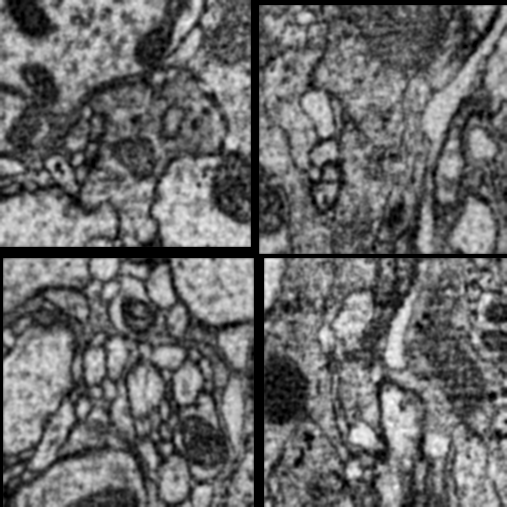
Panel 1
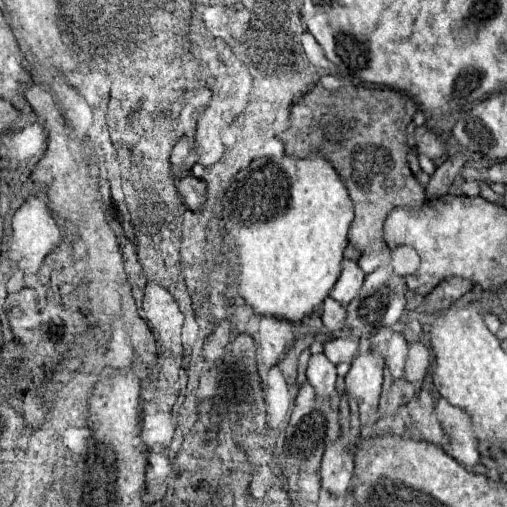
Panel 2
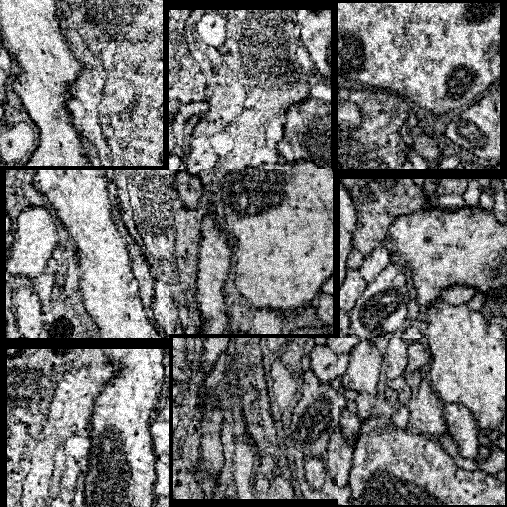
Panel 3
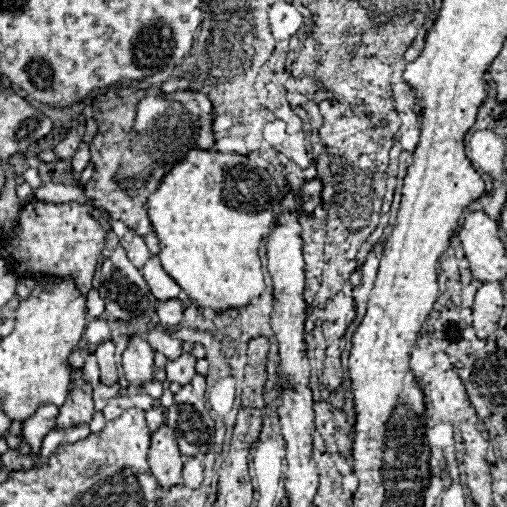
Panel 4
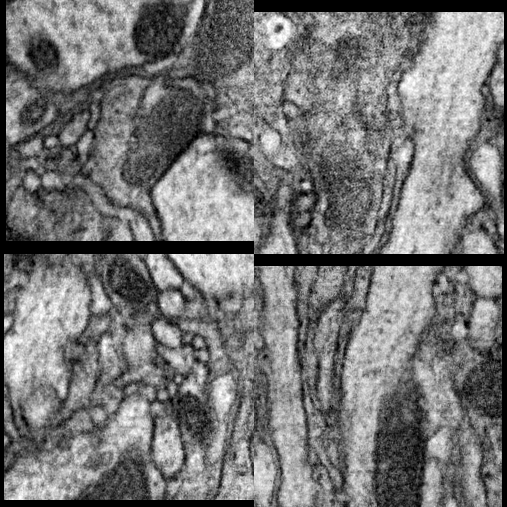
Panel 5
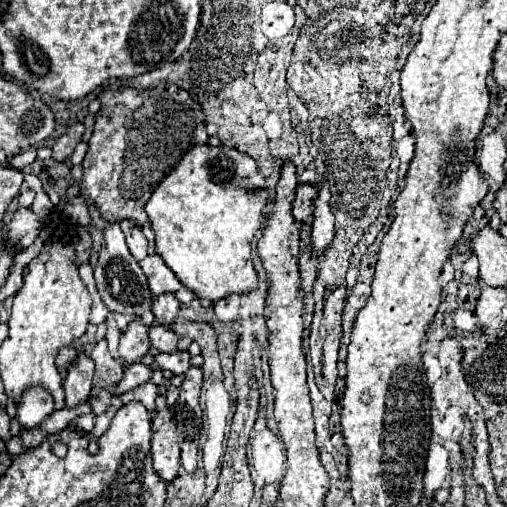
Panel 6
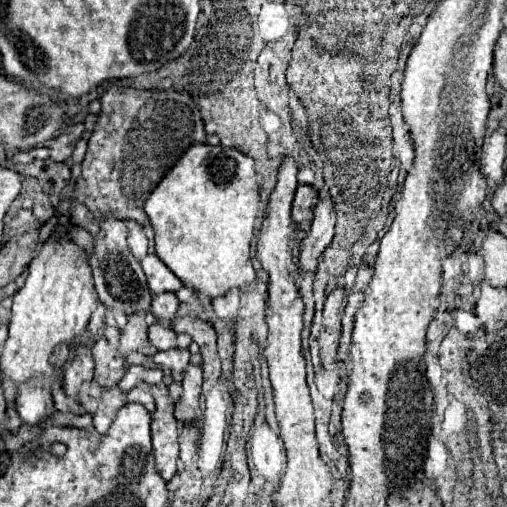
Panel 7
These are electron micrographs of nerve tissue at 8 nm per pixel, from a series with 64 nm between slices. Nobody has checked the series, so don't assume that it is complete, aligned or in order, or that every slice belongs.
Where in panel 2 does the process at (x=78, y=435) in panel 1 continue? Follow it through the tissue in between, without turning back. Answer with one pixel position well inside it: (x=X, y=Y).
(x=421, y=424)

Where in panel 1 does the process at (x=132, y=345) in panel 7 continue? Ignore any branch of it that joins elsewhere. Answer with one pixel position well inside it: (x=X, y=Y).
(x=147, y=387)

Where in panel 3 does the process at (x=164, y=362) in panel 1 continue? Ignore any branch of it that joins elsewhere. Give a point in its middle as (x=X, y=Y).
(x=342, y=344)

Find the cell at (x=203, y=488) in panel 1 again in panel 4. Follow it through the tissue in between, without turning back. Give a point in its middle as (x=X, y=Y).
(x=192, y=472)

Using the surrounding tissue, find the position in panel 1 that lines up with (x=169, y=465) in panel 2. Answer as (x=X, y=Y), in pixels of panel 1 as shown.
(x=347, y=469)

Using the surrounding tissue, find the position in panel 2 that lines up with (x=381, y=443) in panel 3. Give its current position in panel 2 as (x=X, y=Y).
(x=383, y=445)

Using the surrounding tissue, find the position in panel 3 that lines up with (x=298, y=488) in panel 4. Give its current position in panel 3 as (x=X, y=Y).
(x=211, y=480)

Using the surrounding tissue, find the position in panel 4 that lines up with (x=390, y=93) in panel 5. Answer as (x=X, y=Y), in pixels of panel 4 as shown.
(x=393, y=81)

